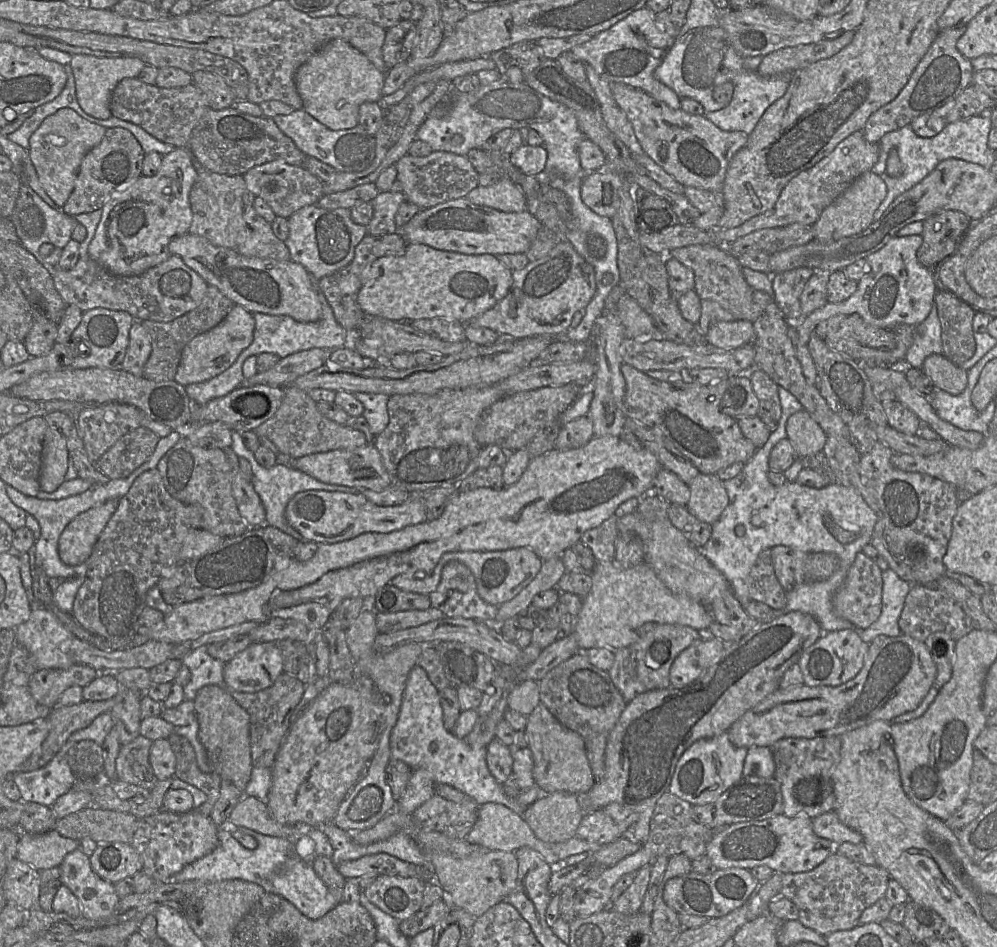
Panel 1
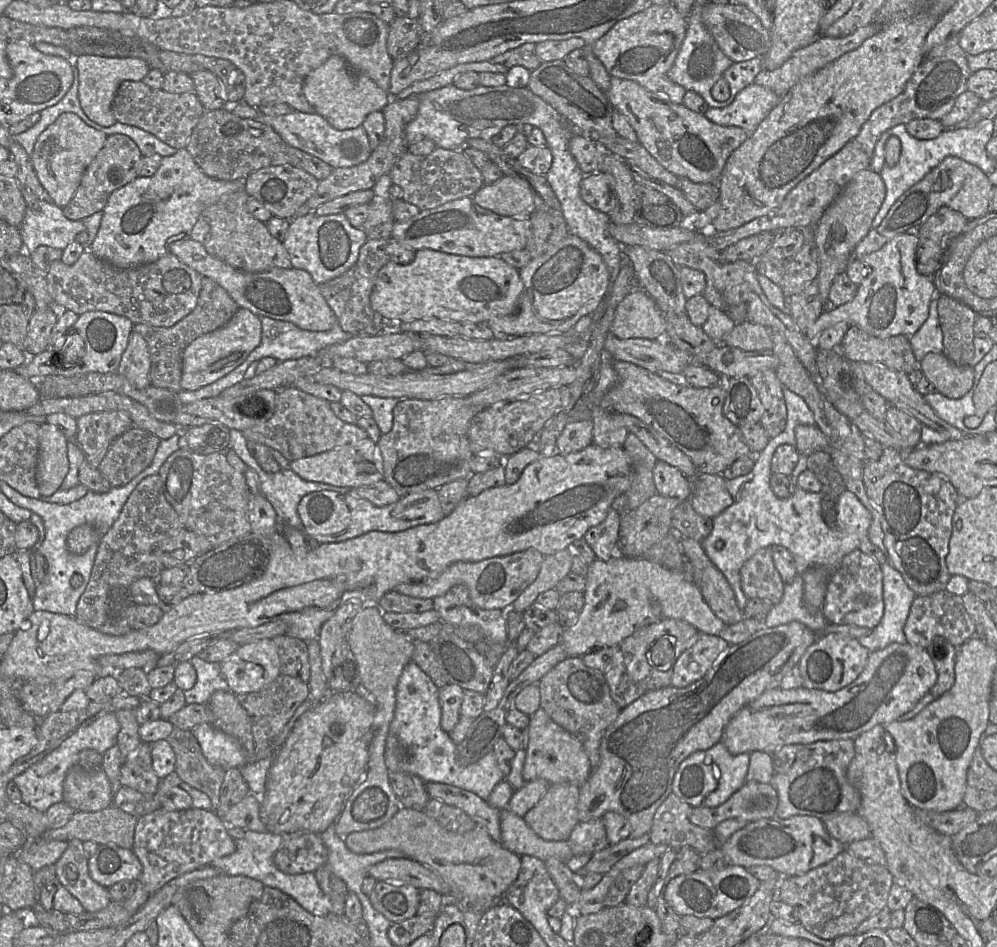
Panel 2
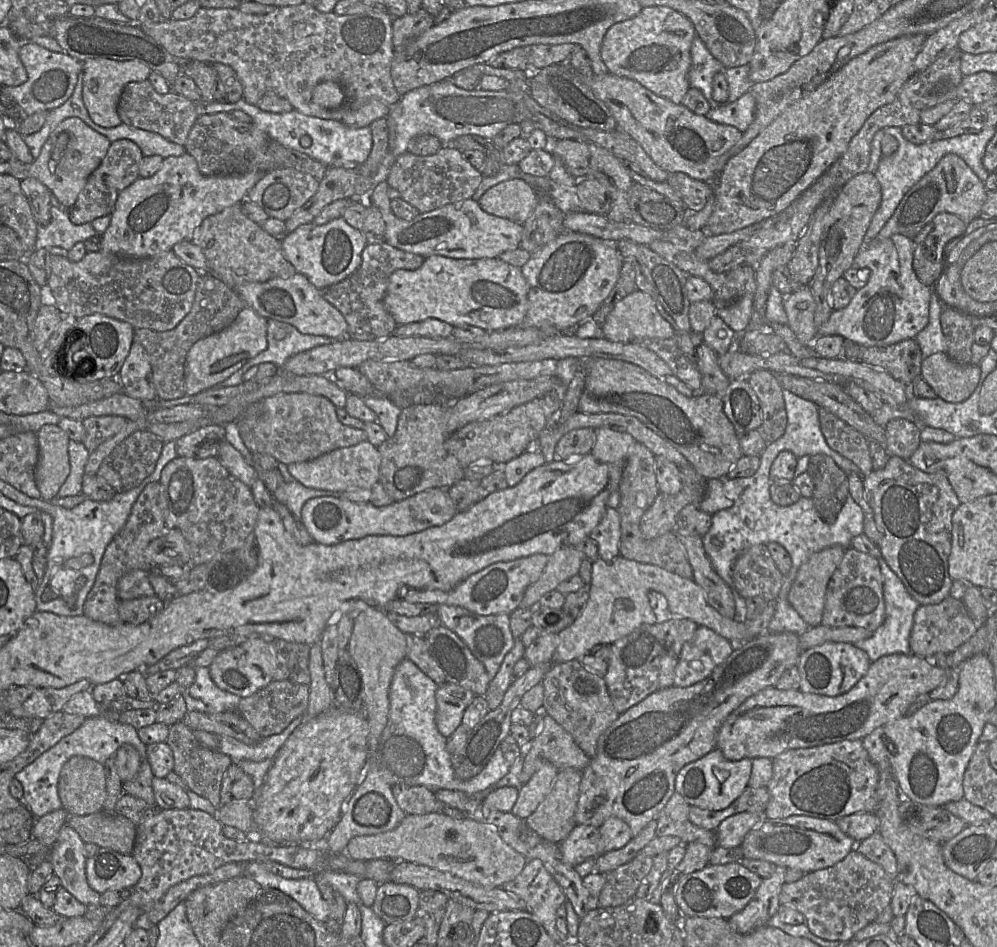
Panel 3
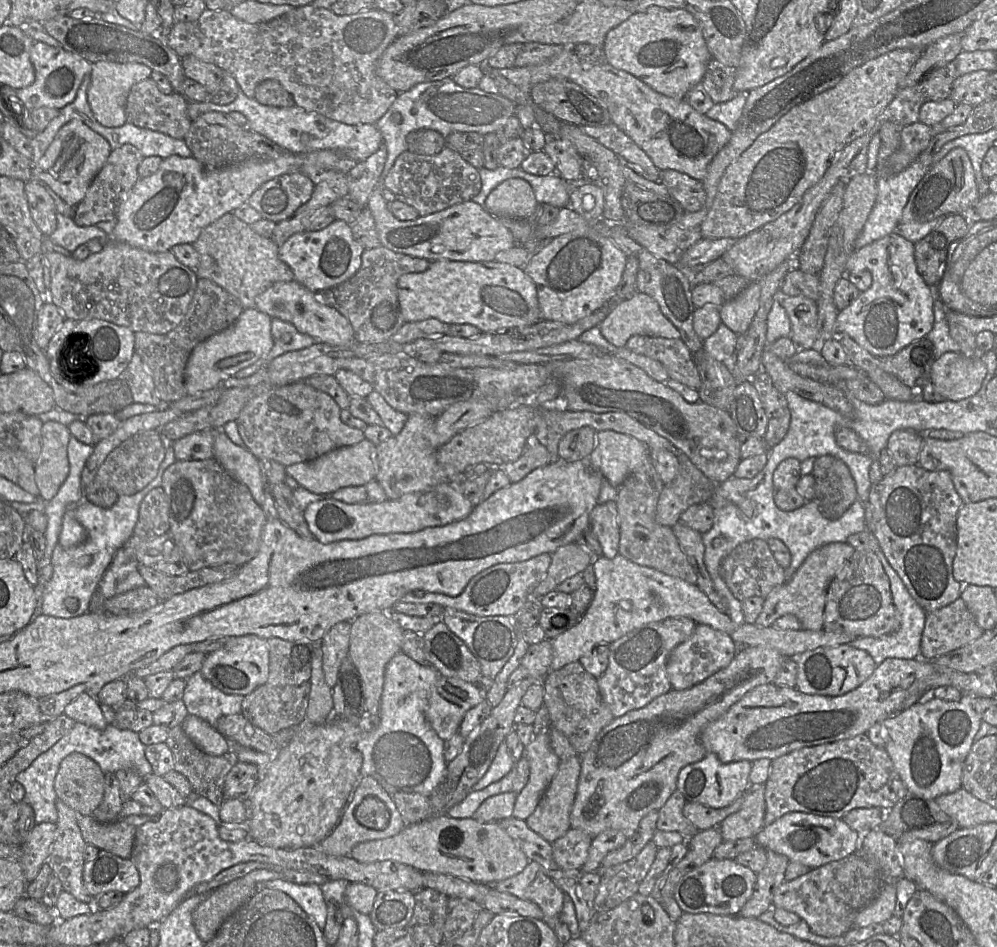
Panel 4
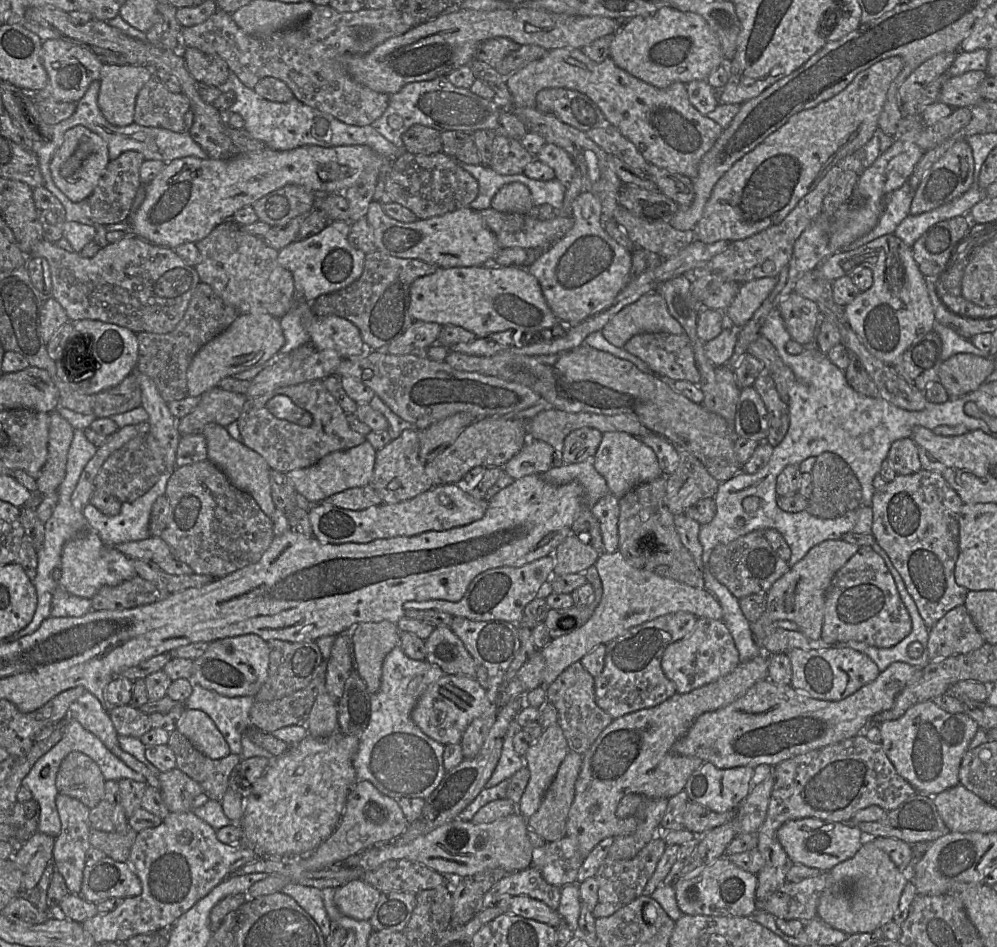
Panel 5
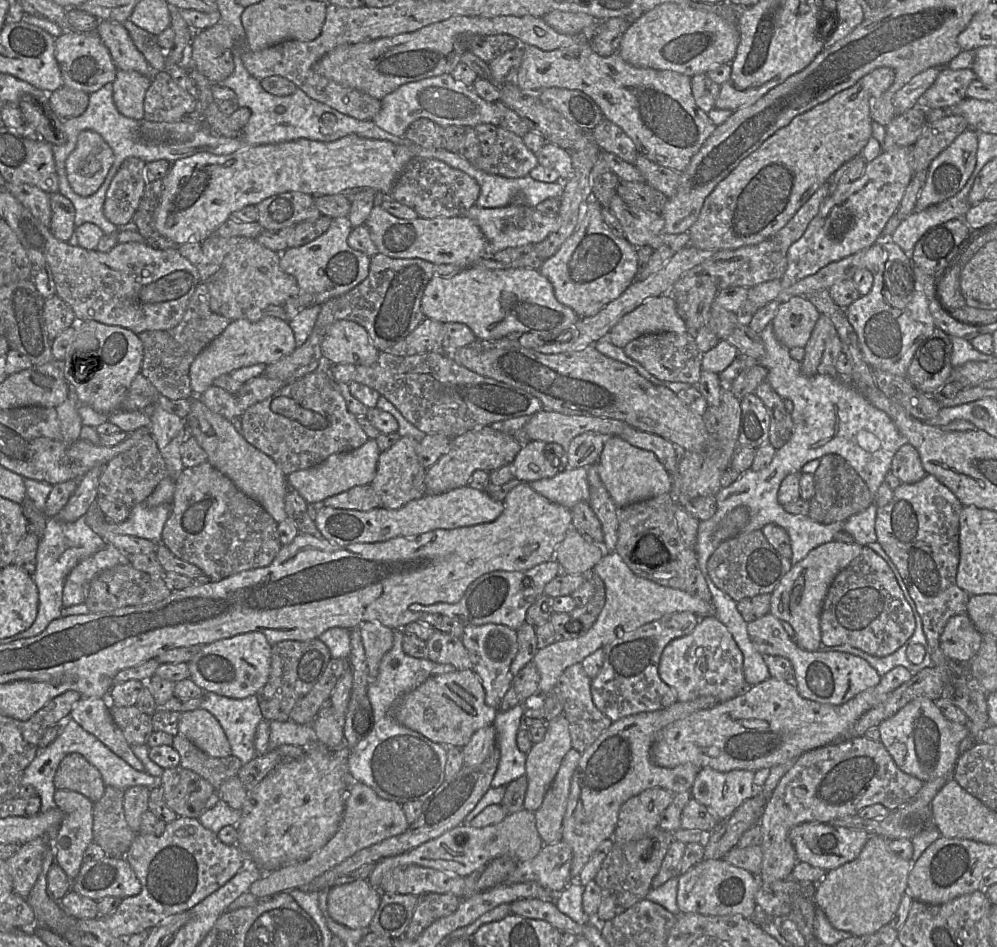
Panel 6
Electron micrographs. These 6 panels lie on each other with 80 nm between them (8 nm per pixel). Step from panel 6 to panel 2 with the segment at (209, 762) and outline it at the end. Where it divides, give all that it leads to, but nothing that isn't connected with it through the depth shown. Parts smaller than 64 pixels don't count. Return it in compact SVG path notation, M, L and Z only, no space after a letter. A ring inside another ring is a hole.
M174 727L167 742L176 756L175 773L183 782L205 793L211 800L211 811L215 812L226 770L207 761L190 730Z

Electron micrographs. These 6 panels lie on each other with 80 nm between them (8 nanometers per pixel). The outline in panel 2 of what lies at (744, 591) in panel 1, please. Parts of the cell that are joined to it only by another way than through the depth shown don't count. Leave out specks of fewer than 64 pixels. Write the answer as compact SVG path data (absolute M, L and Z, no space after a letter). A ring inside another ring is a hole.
M785 386L782 392L787 410L785 429L778 436L769 439L767 446L755 456L755 465L750 473L725 481L733 502L712 519L713 529L702 541L702 545L707 556L732 587L737 604L743 611L748 602L748 597L742 590L740 576L744 563L761 548L773 545L787 548L794 557L797 575L793 581L785 584L782 599L772 605L763 622L766 628L772 628L798 621L817 634L823 634L828 623L822 612L811 612L806 607L802 574L808 569L820 567L832 576L842 559L858 549L860 543L868 537L872 516L857 496L847 489L838 499L830 499L823 492L809 492L799 487L788 498L778 498L774 494L770 486L770 476L775 450L783 444L795 446L796 426L815 425L813 412L804 399ZM831 509L835 510L837 521L832 518L829 521L828 512Z

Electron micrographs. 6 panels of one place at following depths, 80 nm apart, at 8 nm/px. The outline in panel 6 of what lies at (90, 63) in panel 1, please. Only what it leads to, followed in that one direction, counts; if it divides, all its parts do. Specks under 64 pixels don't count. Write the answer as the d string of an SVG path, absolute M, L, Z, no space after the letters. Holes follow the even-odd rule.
M117 70L112 87L118 111L128 118L143 119L144 98L150 83L150 78L138 72Z

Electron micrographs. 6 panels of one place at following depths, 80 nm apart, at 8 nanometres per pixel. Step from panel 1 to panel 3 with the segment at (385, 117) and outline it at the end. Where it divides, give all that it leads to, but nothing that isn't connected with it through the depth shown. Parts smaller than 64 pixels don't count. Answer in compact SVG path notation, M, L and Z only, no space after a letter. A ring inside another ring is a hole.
M388 150L375 174L364 177L358 173L356 167L328 167L324 177L319 181L317 192L294 214L285 221L286 231L290 233L303 224L311 223L313 219L330 203L340 199L365 200L369 193L382 181L386 181L396 157Z

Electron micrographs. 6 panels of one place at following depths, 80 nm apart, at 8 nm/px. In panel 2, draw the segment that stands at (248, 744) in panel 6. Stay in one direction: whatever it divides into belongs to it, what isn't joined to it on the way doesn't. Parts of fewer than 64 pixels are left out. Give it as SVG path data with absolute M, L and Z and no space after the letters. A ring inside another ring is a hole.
M198 655L189 662L196 670L197 679L191 689L183 691L187 704L208 705L211 696L217 690L231 691L221 672L220 663L207 662Z

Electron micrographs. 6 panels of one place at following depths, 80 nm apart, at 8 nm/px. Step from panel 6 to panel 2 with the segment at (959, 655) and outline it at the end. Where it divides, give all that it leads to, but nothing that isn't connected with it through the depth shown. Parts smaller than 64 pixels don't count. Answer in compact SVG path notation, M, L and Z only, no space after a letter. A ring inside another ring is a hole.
M939 591L927 596L916 596L904 626L907 642L926 649L936 637L947 639L959 648L976 634L974 621L967 613L962 598L947 591Z

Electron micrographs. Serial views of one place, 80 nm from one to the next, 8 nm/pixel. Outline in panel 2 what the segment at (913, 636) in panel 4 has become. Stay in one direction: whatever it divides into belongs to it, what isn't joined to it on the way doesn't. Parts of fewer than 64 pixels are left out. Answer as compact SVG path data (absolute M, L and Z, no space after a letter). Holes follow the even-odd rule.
M888 561L880 566L883 575L883 617L868 636L858 639L870 652L881 650L892 643L907 643L904 626L916 597L901 573Z

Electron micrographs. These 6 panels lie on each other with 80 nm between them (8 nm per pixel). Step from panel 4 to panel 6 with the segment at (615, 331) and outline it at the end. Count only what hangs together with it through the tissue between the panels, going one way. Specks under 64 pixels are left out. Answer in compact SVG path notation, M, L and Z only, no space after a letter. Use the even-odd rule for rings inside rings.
M671 293L651 297L633 311L625 314L610 330L607 339L624 348L630 341L649 333L688 331L686 321L677 312L677 304Z

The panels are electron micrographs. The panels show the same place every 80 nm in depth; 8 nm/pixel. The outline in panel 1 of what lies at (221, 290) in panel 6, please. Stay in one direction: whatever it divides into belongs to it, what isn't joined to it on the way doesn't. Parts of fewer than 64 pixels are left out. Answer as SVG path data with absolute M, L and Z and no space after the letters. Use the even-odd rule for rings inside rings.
M195 160L194 167L198 176L189 194L192 223L188 233L244 256L277 261L291 260L286 243L275 236L271 223L256 212L253 205L255 196L248 190L242 175L217 174L203 168Z

